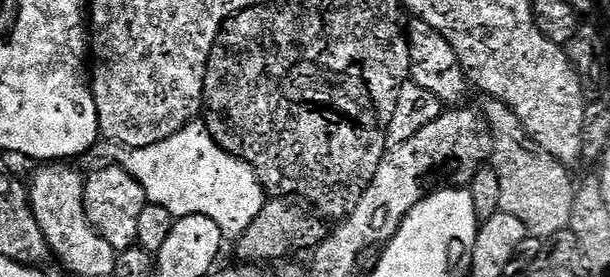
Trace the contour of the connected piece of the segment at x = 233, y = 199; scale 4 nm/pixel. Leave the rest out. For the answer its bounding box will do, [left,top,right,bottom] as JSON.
[114,122,263,238]

